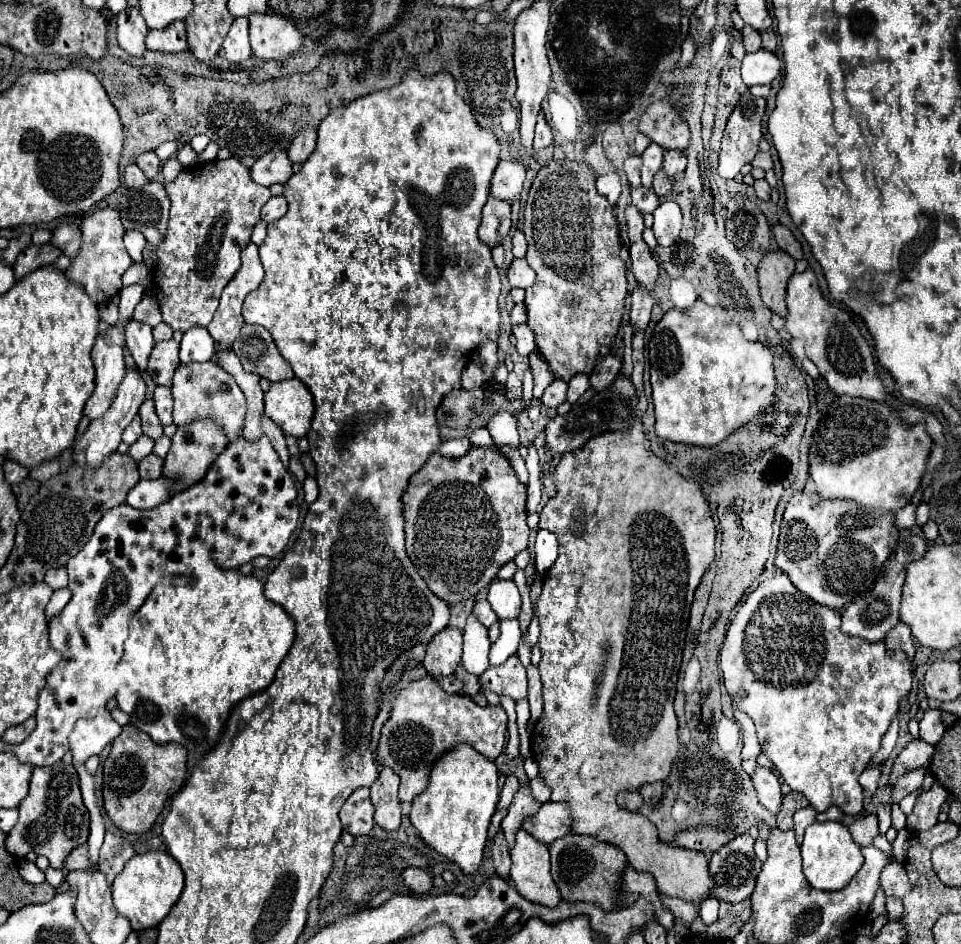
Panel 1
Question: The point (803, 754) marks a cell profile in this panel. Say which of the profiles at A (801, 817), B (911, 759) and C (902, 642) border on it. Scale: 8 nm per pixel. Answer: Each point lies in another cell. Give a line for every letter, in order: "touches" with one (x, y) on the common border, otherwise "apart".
A: touches (814, 808)
B: apart
C: touches (898, 649)

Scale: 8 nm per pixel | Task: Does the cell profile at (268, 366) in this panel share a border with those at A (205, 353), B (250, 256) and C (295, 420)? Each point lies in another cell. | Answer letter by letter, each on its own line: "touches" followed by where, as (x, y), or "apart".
A: apart
B: touches (237, 336)
C: touches (283, 380)

